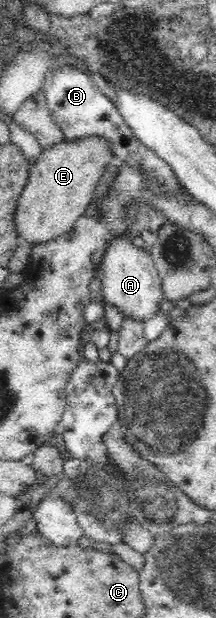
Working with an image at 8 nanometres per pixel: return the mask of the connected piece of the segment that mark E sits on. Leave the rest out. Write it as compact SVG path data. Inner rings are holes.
M100 135L66 138L43 148L33 162L27 183L22 191L16 209L17 233L24 239L44 243L72 229L76 220L92 203L100 179L108 165L115 162L110 140Z

